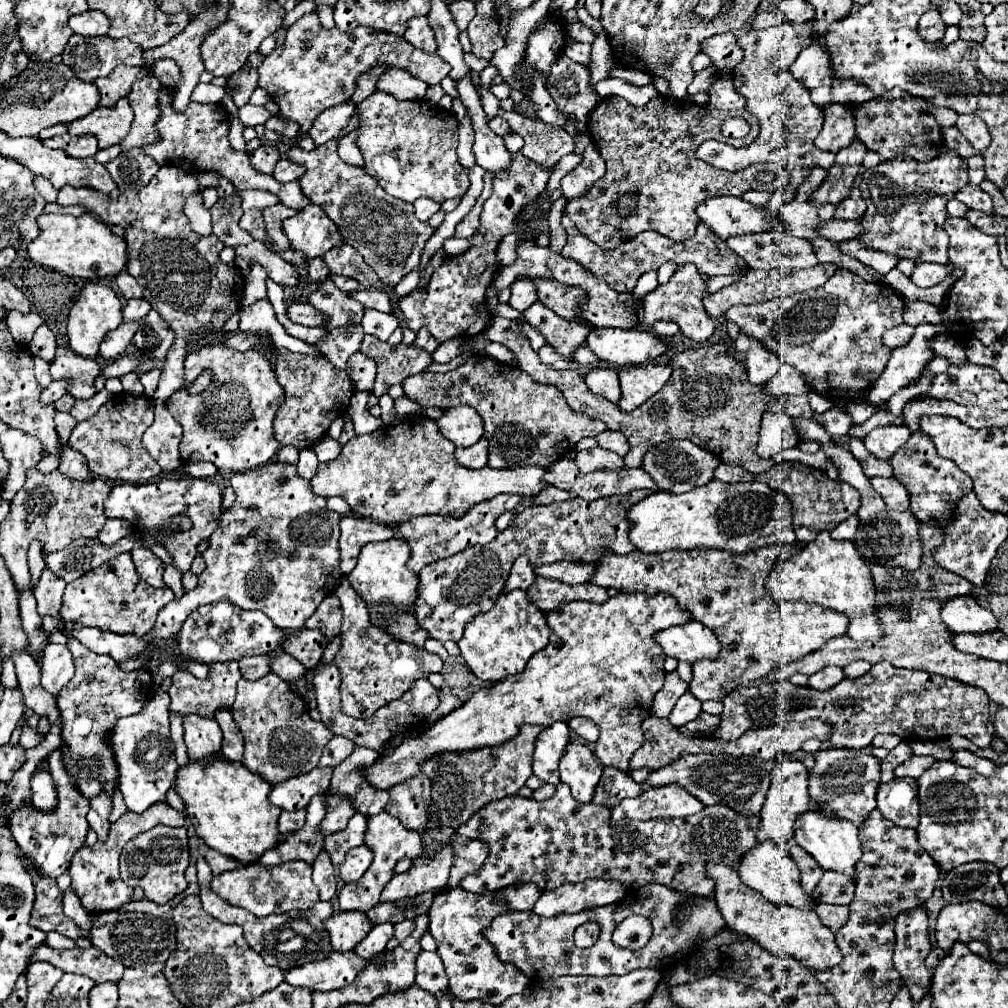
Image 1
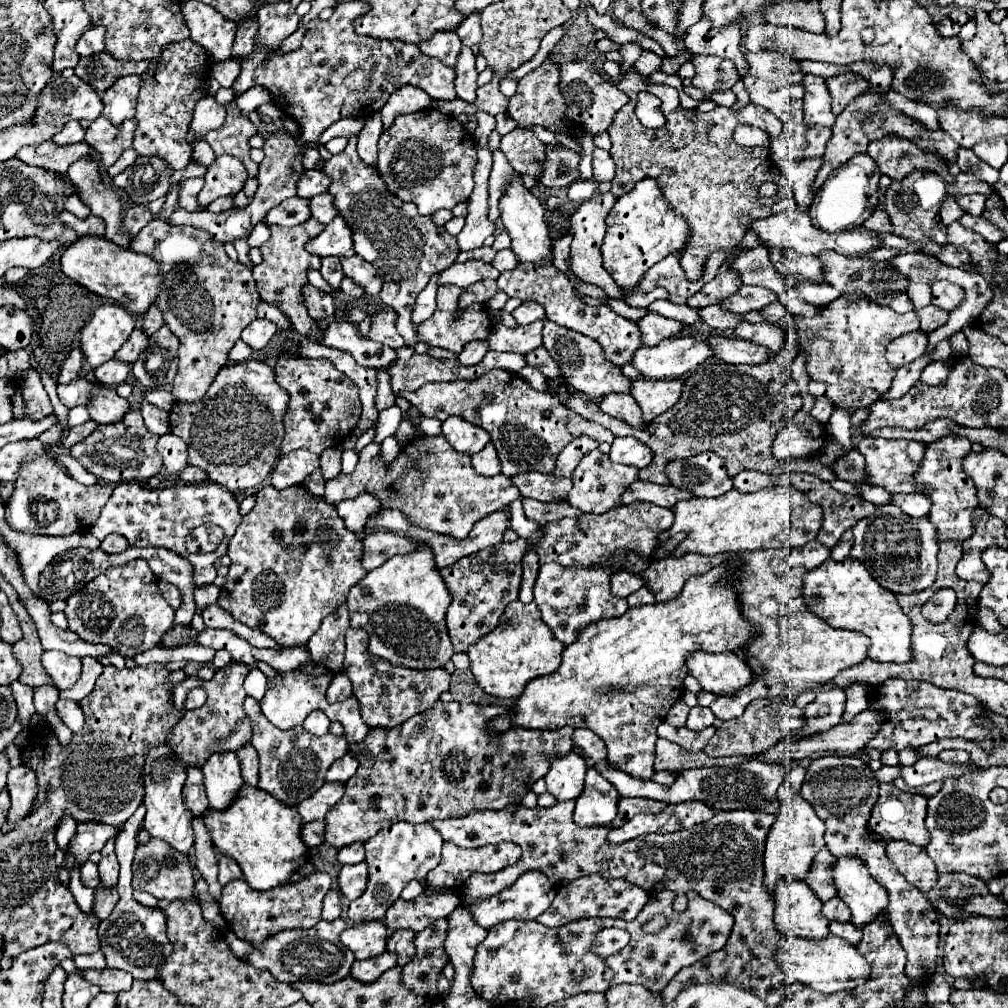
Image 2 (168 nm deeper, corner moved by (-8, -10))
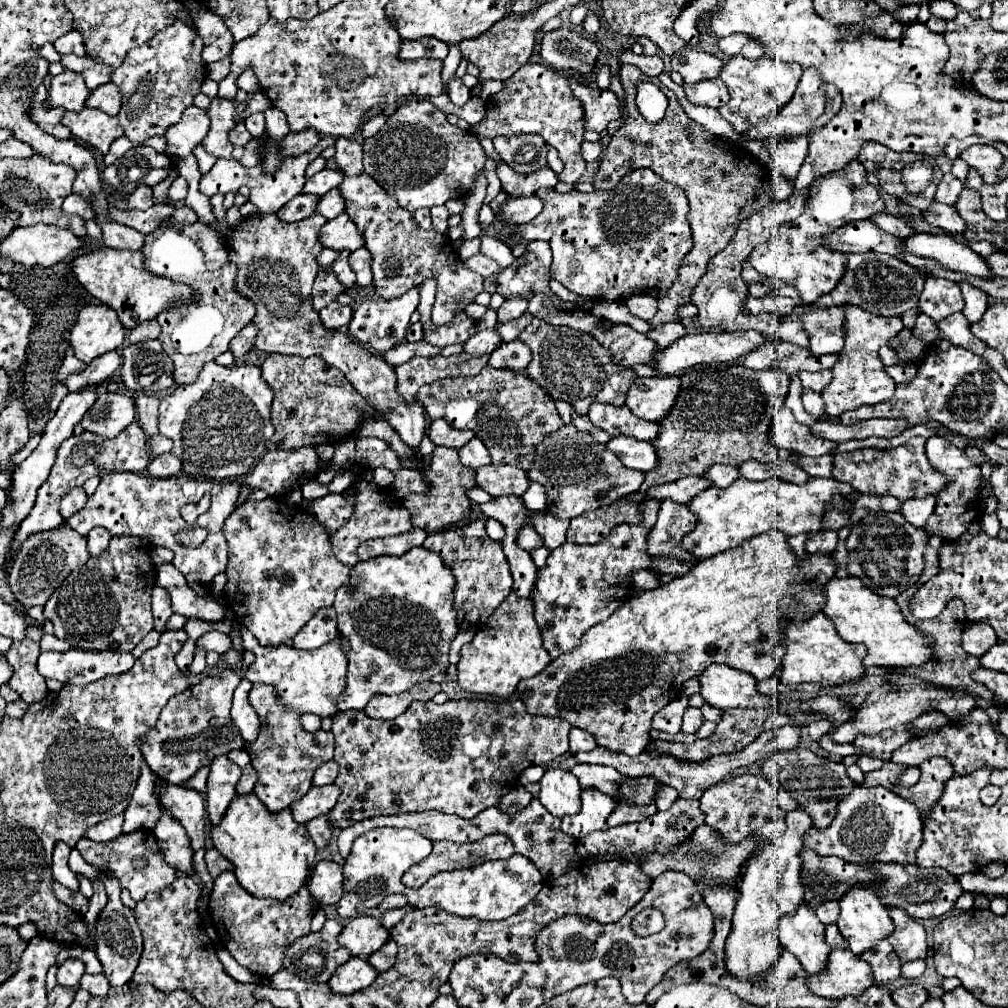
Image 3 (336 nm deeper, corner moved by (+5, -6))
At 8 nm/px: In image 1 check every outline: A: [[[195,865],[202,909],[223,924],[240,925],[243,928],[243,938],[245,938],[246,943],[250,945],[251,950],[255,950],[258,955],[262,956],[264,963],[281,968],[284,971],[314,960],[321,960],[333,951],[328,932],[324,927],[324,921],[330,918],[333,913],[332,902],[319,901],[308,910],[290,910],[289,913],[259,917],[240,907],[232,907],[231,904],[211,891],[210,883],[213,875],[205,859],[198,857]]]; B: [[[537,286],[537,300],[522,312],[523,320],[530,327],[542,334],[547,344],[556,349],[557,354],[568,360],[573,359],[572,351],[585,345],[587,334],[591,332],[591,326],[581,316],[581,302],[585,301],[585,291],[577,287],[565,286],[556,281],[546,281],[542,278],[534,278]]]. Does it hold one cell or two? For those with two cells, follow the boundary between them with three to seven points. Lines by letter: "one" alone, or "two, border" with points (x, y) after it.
A: one
B: two, border (537, 299), (569, 320), (575, 318), (582, 320)

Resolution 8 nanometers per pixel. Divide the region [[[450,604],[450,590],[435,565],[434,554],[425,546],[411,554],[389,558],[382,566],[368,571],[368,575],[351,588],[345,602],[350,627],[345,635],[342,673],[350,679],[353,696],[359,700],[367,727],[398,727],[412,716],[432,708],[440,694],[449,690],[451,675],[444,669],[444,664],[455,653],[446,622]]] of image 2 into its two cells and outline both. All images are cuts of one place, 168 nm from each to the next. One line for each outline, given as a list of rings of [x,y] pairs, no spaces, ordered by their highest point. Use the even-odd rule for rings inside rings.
[[[421,546],[411,554],[393,556],[382,566],[368,571],[368,575],[351,588],[345,602],[350,627],[363,628],[367,633],[370,655],[387,660],[395,667],[419,671],[444,668],[444,664],[455,653],[446,622],[446,613],[450,604],[450,590],[440,574],[440,569],[435,565],[434,554],[425,546]]]
[[[349,627],[345,635],[343,675],[352,684],[353,696],[359,700],[361,716],[369,728],[395,728],[412,716],[432,708],[442,692],[449,690],[451,675],[444,669],[411,670],[395,667],[368,652],[366,631]]]

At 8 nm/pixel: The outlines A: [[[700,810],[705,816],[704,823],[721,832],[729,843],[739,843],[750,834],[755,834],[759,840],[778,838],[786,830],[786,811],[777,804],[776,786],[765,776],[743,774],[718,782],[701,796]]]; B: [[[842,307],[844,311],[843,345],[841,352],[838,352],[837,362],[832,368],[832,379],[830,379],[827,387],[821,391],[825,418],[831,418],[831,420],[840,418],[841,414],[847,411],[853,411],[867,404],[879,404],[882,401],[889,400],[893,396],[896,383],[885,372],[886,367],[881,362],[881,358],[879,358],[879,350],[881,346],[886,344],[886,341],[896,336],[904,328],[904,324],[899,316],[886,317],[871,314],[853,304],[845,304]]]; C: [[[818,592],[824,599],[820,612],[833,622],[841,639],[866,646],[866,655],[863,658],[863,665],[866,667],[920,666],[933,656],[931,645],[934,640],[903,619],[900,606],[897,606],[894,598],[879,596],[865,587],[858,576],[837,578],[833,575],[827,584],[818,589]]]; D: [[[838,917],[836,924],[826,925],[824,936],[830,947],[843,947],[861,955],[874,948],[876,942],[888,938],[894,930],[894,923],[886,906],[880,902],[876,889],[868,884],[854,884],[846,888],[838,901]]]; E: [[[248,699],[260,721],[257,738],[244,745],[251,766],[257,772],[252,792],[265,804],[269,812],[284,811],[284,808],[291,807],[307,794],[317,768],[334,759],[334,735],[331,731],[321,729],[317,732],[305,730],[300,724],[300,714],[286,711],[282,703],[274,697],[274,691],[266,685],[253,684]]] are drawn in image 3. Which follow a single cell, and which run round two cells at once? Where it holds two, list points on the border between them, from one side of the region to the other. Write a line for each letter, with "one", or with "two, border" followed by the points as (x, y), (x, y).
A: one
B: one
C: one
D: two, border (836, 924), (836, 928), (844, 937), (848, 948)
E: one

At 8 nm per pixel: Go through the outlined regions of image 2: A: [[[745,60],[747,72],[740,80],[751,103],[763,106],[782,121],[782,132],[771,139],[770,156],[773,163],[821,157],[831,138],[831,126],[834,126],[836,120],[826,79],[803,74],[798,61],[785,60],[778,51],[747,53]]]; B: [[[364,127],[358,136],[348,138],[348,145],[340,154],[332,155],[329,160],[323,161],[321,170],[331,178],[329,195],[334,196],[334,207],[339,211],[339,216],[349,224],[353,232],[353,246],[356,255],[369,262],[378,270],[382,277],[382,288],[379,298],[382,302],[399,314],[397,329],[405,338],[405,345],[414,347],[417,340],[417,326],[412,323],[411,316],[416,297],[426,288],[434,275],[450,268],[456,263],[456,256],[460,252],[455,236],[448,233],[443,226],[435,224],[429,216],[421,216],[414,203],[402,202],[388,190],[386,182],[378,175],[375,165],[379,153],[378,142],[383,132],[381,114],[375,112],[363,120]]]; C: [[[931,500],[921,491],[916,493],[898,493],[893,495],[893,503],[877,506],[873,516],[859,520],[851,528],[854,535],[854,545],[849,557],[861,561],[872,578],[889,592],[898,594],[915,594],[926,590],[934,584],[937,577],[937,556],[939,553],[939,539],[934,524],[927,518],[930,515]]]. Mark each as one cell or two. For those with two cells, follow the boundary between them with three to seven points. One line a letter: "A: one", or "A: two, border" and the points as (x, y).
A: two, border (804, 74), (803, 122), (809, 126), (819, 125), (830, 129)
B: two, border (358, 136), (356, 143), (357, 153), (364, 161), (374, 166)
C: two, border (893, 503), (911, 517), (926, 517)

